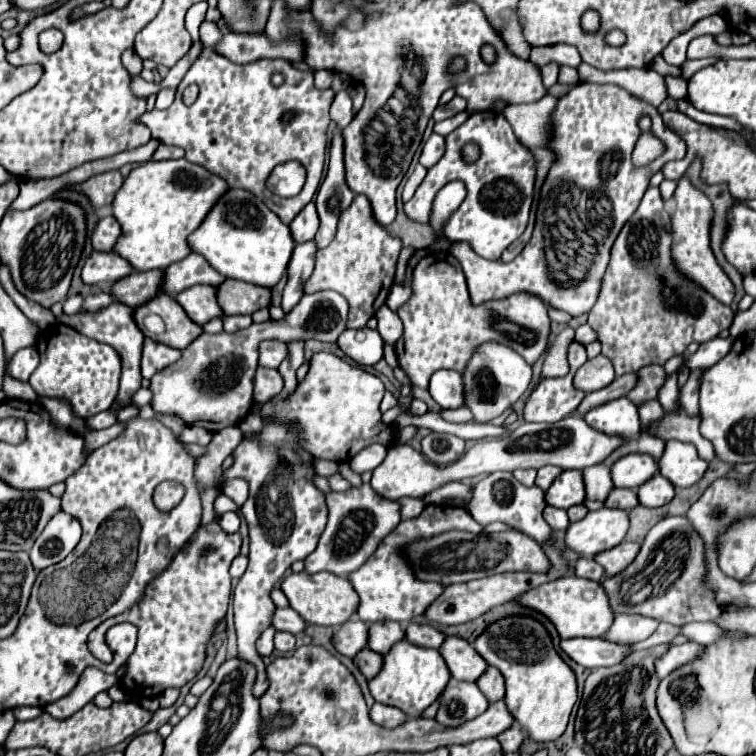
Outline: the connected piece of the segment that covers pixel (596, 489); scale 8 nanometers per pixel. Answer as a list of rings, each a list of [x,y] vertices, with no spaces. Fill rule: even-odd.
[[[599,464],[599,466],[589,466],[583,472],[583,482],[585,482],[585,496],[589,500],[605,500],[609,494],[609,488],[613,488],[613,482],[609,480],[609,468]]]

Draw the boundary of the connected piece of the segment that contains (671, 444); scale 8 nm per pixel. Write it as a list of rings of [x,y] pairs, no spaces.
[[[669,440],[661,458],[657,460],[659,474],[663,474],[675,488],[687,488],[701,480],[707,470],[707,462],[697,456],[693,444]]]

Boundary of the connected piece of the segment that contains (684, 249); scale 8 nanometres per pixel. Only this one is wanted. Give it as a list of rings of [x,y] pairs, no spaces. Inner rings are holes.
[[[691,180],[681,181],[674,193],[677,211],[674,212],[673,222],[673,258],[677,268],[691,280],[697,280],[707,292],[717,296],[723,304],[731,304],[735,296],[735,286],[729,276],[719,266],[713,250],[711,250],[711,222],[713,222],[713,204],[711,200],[691,184]]]

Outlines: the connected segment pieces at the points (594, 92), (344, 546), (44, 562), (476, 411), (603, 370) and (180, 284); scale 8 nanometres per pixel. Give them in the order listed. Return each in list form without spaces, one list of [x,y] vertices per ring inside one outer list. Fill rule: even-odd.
[[[579,82],[557,100],[551,118],[553,134],[549,128],[549,150],[555,154],[555,160],[541,186],[535,230],[525,250],[513,262],[505,264],[501,260],[485,260],[477,256],[467,244],[451,244],[451,254],[463,266],[473,304],[503,300],[511,294],[527,292],[571,316],[589,312],[597,302],[601,280],[609,266],[611,246],[623,224],[637,210],[643,190],[649,186],[649,178],[659,172],[665,162],[681,160],[686,155],[684,140],[665,128],[655,106],[635,98],[619,86]],[[641,114],[653,116],[651,132],[663,142],[665,152],[651,164],[635,168],[631,154],[641,136],[637,126]],[[567,186],[571,186],[571,202],[567,202]],[[557,222],[565,222],[579,242],[557,242],[557,232],[549,234],[551,226],[557,226]],[[569,262],[571,268],[575,268],[575,276],[569,276]]]
[[[361,484],[359,488],[351,486],[345,492],[327,492],[327,508],[327,528],[323,530],[315,552],[305,558],[305,572],[309,574],[331,572],[337,576],[349,576],[349,572],[357,570],[367,556],[373,554],[373,548],[377,548],[381,538],[401,522],[401,504],[385,500],[369,484]]]
[[[65,512],[53,516],[53,520],[45,526],[43,534],[35,540],[31,548],[31,562],[35,570],[43,570],[67,558],[67,554],[77,546],[81,538],[81,526]]]
[[[489,340],[473,352],[471,360],[465,366],[465,372],[461,372],[461,378],[465,388],[463,406],[473,412],[475,422],[489,422],[491,418],[497,418],[509,410],[523,396],[531,382],[531,366],[517,352],[513,352],[513,348]]]
[[[599,354],[593,360],[587,360],[575,374],[575,384],[577,388],[581,388],[583,392],[595,392],[601,390],[605,386],[609,386],[609,382],[615,380],[615,370],[609,358],[605,358],[603,354]]]
[[[189,254],[187,258],[171,264],[169,268],[163,270],[163,282],[161,282],[161,292],[169,296],[177,296],[179,292],[187,290],[189,286],[195,284],[209,284],[217,286],[225,280],[217,270],[209,268],[209,262],[203,256]]]

